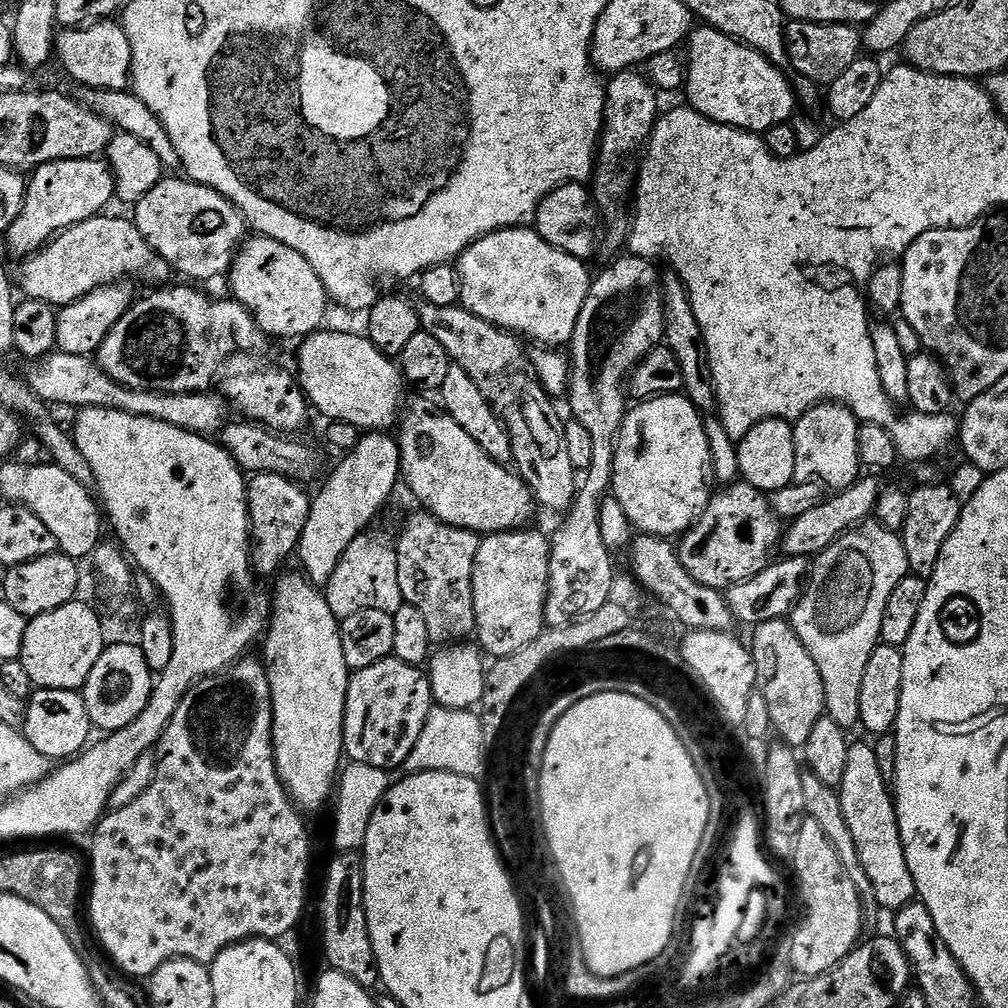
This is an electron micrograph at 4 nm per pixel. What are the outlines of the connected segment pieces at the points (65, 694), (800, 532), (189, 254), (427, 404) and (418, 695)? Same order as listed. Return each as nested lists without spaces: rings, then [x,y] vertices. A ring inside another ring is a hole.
[[[36,688],[26,702],[22,735],[32,744],[33,753],[37,757],[49,756],[50,759],[56,760],[55,762],[75,758],[89,747],[88,735],[91,732],[94,732],[94,725],[79,691]]]
[[[872,474],[865,475],[863,478],[851,484],[849,488],[837,491],[829,495],[823,504],[814,506],[814,510],[802,514],[802,518],[791,521],[783,529],[779,551],[785,557],[802,556],[805,558],[815,558],[820,553],[825,552],[834,543],[841,539],[843,532],[851,533],[855,524],[860,524],[864,519],[871,517],[876,511],[876,499],[879,498],[882,491],[882,484],[876,480],[877,477]]]
[[[165,178],[150,190],[134,205],[134,223],[142,234],[142,238],[152,247],[158,256],[167,262],[169,269],[173,273],[181,272],[184,276],[189,276],[189,281],[212,280],[215,276],[223,277],[232,267],[232,259],[245,239],[246,221],[243,214],[231,204],[222,194],[218,194],[212,188],[207,188],[205,184],[198,184],[194,180],[181,178],[181,180],[171,180]]]
[[[424,399],[428,400],[407,401],[398,424],[402,480],[408,483],[413,498],[420,503],[417,505],[450,526],[477,534],[527,529],[532,515],[538,512],[537,497],[534,492],[532,496],[527,482],[491,460],[435,399]]]
[[[389,658],[374,662],[374,666],[355,669],[348,681],[344,711],[347,759],[385,770],[403,769],[433,706],[429,673],[423,667]]]

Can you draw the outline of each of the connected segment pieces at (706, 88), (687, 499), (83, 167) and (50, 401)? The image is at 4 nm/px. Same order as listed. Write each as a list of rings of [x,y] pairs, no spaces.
[[[708,25],[695,27],[686,42],[686,59],[688,61],[688,78],[685,81],[684,92],[688,94],[689,107],[710,118],[716,124],[730,125],[744,132],[763,134],[774,126],[789,123],[793,118],[792,111],[798,108],[798,101],[791,79],[783,76],[781,69],[771,64],[762,53],[748,45],[736,41],[711,28]]]
[[[683,394],[655,396],[652,400],[641,400],[635,406],[637,408],[629,407],[625,411],[620,437],[616,439],[610,492],[622,502],[622,510],[626,510],[633,529],[650,536],[676,538],[691,528],[710,499],[708,483],[711,485],[714,477],[704,416]]]
[[[107,159],[46,162],[27,177],[24,205],[6,233],[8,244],[17,252],[17,257],[31,256],[67,228],[101,215],[107,209],[104,207],[113,203],[115,195],[116,179],[112,176]]]
[[[59,350],[52,353],[51,356],[42,356],[35,361],[36,364],[26,373],[26,379],[29,387],[34,390],[34,394],[43,400],[49,406],[55,404],[65,404],[71,410],[82,408],[109,408],[110,410],[122,410],[126,414],[135,416],[145,416],[154,418],[158,422],[166,422],[170,426],[178,426],[187,432],[199,432],[201,434],[212,434],[225,423],[224,408],[226,404],[219,395],[212,396],[208,392],[191,392],[190,394],[166,394],[165,392],[147,392],[146,390],[134,390],[130,386],[122,386],[114,382],[100,369],[99,363],[92,356],[75,356],[66,354]]]

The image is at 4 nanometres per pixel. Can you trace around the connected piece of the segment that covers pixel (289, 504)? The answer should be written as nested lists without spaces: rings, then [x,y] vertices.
[[[257,472],[247,481],[247,486],[252,570],[260,578],[275,577],[281,571],[279,568],[283,566],[284,559],[300,547],[302,530],[306,530],[306,518],[310,518],[312,502],[309,493],[304,493],[307,491],[297,481],[282,474]]]

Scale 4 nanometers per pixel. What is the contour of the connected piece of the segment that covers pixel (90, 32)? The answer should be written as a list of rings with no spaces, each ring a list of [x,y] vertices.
[[[115,19],[100,20],[82,28],[57,31],[55,59],[68,71],[70,79],[80,88],[129,91],[132,83],[132,51],[123,23]]]

